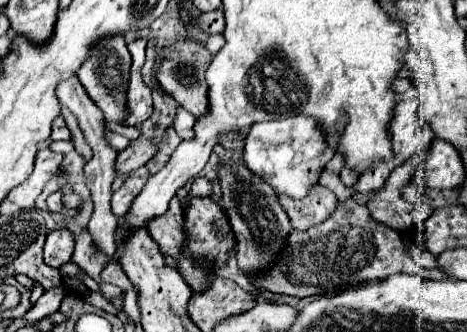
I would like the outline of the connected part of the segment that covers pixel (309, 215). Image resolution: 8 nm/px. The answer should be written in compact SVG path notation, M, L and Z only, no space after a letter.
M319 183L311 187L307 197L303 199L291 199L287 195L279 195L279 201L287 211L289 221L295 229L309 229L311 225L325 221L337 205L337 197Z

